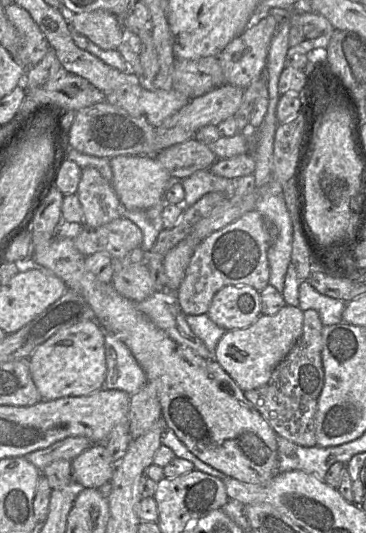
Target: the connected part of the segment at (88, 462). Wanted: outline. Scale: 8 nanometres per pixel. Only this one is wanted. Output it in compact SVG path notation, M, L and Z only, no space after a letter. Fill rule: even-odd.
M93 444L71 461L72 478L80 488L99 488L110 482L115 465L110 461L105 444Z

